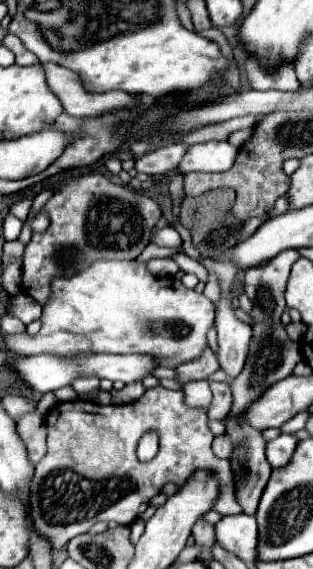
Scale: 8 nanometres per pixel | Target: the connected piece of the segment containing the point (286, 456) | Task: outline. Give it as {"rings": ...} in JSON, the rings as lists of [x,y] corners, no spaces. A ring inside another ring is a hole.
{"rings":[[[281,434],[275,440],[269,440],[269,444],[267,444],[267,460],[269,460],[269,464],[273,468],[285,466],[291,460],[295,448],[297,448],[297,438],[295,436]]]}

